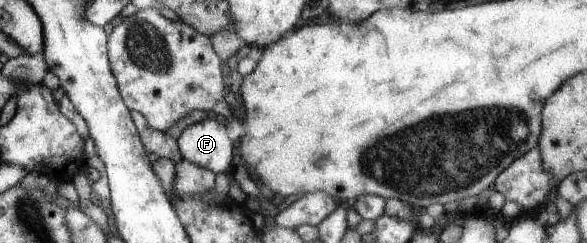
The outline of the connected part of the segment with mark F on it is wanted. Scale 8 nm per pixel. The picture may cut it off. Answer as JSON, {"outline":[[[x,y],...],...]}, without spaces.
{"outline":[[[211,117],[186,126],[177,140],[182,159],[216,175],[233,168],[233,145],[226,125]]]}

